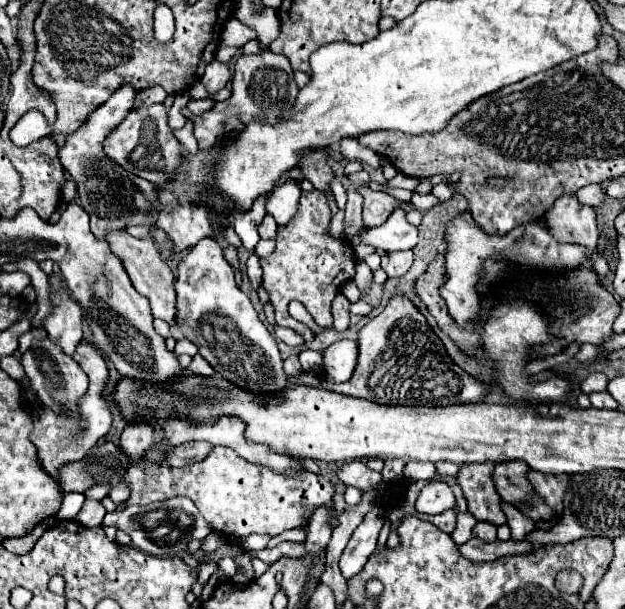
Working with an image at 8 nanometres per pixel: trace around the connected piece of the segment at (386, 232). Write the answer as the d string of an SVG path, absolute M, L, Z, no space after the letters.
M396 208L394 214L388 216L388 220L378 228L362 228L356 236L346 236L350 246L370 244L378 250L396 252L396 250L410 250L418 242L416 226L412 226L402 208Z

